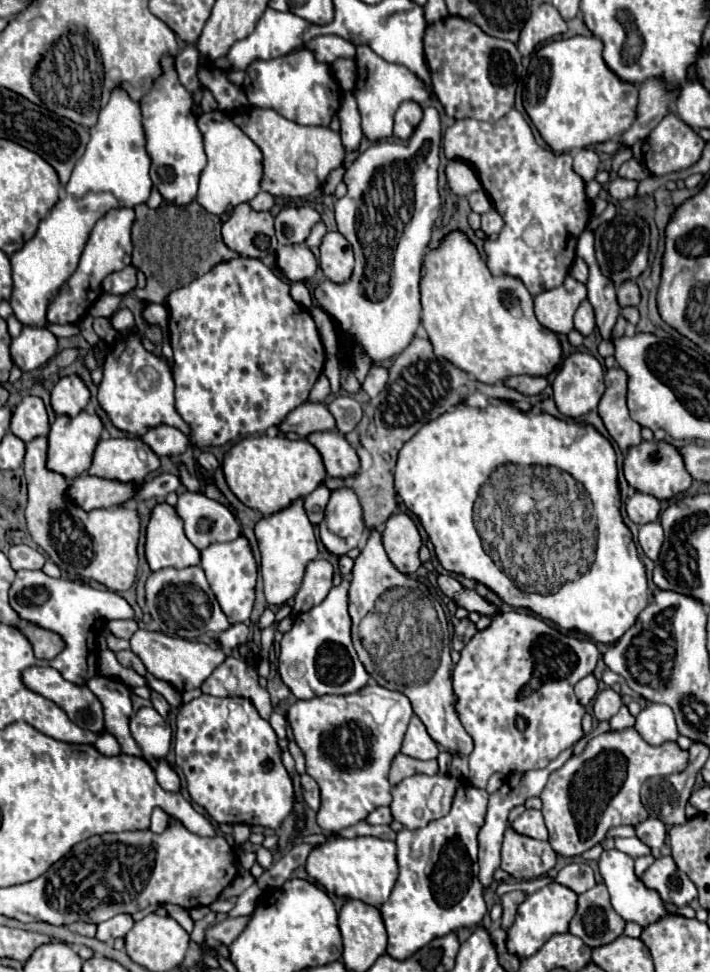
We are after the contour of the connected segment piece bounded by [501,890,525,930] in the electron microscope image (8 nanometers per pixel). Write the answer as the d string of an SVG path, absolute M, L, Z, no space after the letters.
M507 892L501 896L501 904L503 904L503 930L509 930L513 920L515 920L515 914L517 914L517 906L525 900L525 894L523 892Z

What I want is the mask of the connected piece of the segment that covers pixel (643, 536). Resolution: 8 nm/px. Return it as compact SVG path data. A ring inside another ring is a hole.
M649 522L649 524L639 526L639 544L641 544L643 552L651 560L657 560L661 544L663 544L663 528L661 528L661 524L659 522Z

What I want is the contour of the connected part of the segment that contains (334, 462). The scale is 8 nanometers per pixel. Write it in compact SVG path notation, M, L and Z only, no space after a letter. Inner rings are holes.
M337 430L327 434L311 434L309 442L323 456L329 478L351 478L359 468L359 456L355 448Z

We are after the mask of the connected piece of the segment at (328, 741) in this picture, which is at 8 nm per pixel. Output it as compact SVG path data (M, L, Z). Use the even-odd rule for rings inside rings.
M369 682L355 694L319 696L291 704L287 718L293 728L293 738L305 756L305 772L321 790L317 824L323 830L343 830L361 822L371 810L391 804L387 774L391 760L401 750L411 716L409 698L377 682Z

